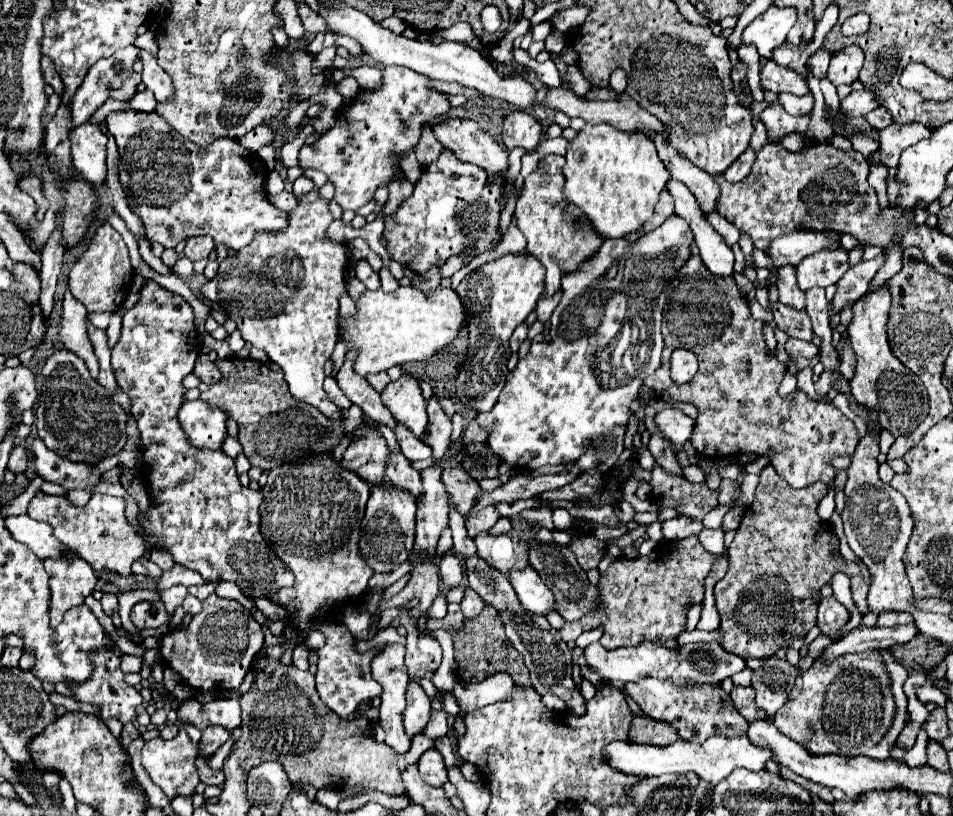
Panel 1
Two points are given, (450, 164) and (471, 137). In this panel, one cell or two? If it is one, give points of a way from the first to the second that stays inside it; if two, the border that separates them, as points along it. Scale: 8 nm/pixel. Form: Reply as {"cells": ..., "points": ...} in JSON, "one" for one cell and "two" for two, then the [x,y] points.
{"cells":"two","points":[[444,147],[453,150],[461,160],[475,163],[477,166],[487,170],[487,172],[492,173],[492,175],[500,176],[505,180]]}

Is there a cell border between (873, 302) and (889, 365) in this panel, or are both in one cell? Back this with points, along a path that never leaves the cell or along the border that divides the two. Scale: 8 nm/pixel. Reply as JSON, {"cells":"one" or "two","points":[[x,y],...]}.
{"cells":"one","points":[[888,357]]}

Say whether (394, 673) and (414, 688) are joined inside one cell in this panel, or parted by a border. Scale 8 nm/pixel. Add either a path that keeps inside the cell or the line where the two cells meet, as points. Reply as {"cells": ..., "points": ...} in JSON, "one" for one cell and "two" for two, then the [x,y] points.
{"cells":"two","points":[[411,680],[406,691],[406,708],[403,712],[403,724],[405,727],[405,732],[408,733],[410,737],[412,737]]}

